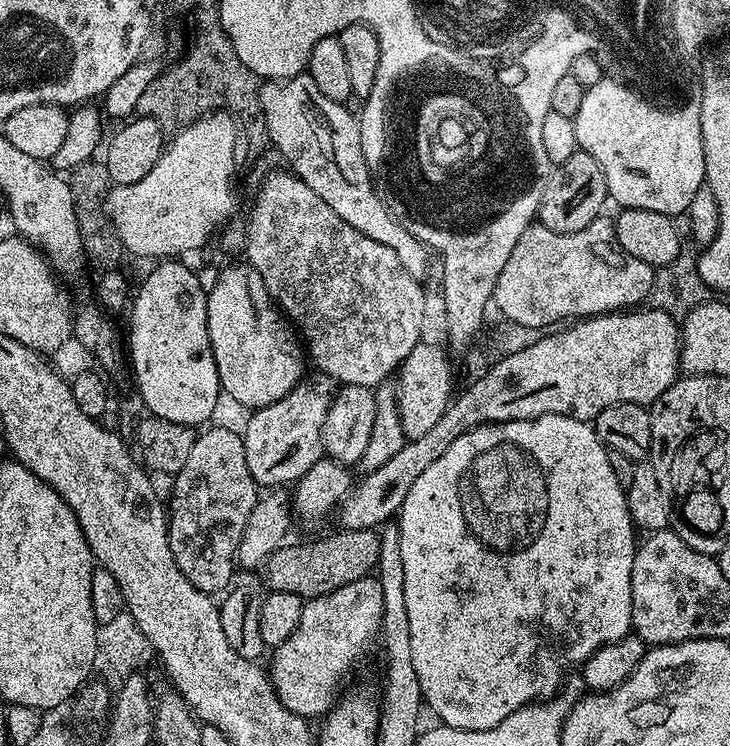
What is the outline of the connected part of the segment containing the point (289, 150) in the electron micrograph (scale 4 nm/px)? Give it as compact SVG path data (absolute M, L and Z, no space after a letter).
M297 74L285 80L264 80L259 85L260 105L266 118L266 130L271 147L284 155L287 167L297 176L342 222L350 222L354 230L362 230L366 238L382 242L402 262L414 279L423 281L428 272L429 249L402 222L392 217L380 199L374 183L373 169L362 154L360 121L345 105L334 102L314 86L314 78Z

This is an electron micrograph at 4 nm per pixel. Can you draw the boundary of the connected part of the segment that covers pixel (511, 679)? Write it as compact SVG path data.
M542 416L526 421L502 421L500 423L483 424L450 442L450 447L438 462L433 462L426 471L417 478L414 486L410 486L410 494L406 494L406 502L402 502L398 513L400 526L400 541L402 542L402 571L406 574L406 615L410 621L410 647L414 657L414 671L418 674L418 686L422 686L424 703L437 716L439 723L446 728L458 730L490 730L502 722L502 718L510 718L514 710L539 701L541 698L552 698L561 691L566 677L577 666L583 664L594 650L604 644L618 642L618 638L632 632L632 599L630 598L630 570L634 570L634 554L638 547L638 532L628 512L628 497L626 489L614 478L614 469L610 466L608 449L596 436L595 427L568 416Z

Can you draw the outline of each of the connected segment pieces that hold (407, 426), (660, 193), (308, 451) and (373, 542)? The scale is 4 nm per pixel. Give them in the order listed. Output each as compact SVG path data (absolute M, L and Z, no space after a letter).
M421 340L400 365L396 381L405 437L408 440L422 438L442 418L454 398L452 364L442 347Z
M605 78L585 91L582 106L578 106L574 119L579 151L590 154L598 166L602 166L602 174L606 174L608 183L608 195L623 208L658 210L658 214L672 217L679 212L687 212L690 198L694 198L694 194L698 194L700 187L706 183L702 126L696 128L696 104L678 114L652 112L638 92Z
M323 374L305 375L304 379L278 402L265 408L257 408L251 413L248 425L242 428L244 445L246 446L246 466L250 466L250 474L258 486L288 486L301 480L314 465L325 455L324 423L326 414L332 405L334 381Z
M340 528L335 531L309 544L285 543L262 569L262 575L268 579L267 587L273 592L298 594L305 600L313 600L342 586L350 586L350 582L358 582L363 576L369 575L375 569L380 554L379 531L370 528Z

